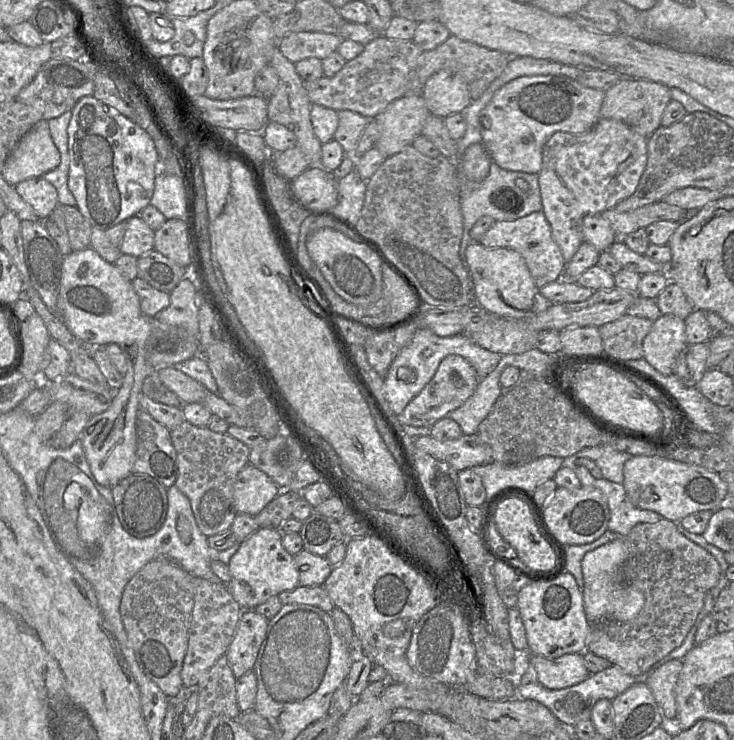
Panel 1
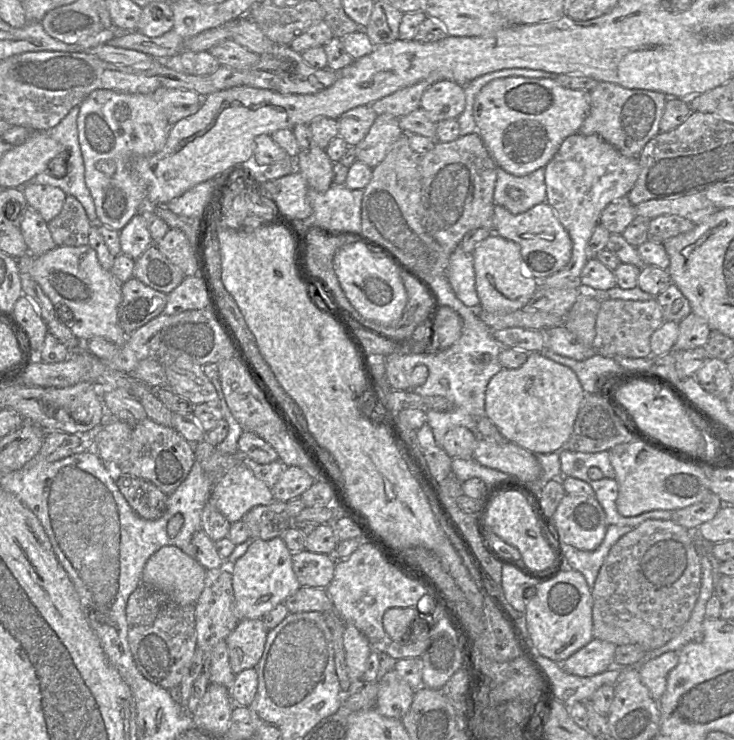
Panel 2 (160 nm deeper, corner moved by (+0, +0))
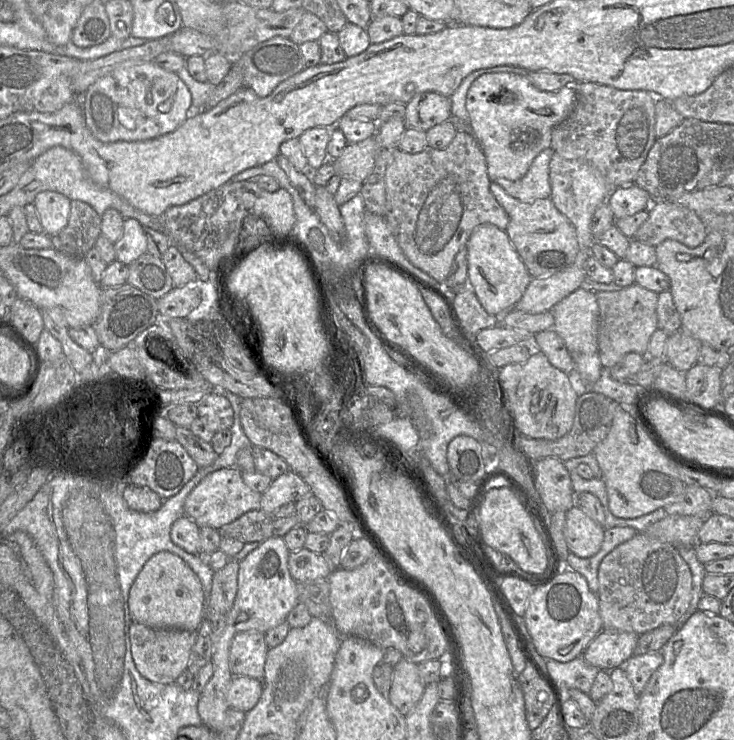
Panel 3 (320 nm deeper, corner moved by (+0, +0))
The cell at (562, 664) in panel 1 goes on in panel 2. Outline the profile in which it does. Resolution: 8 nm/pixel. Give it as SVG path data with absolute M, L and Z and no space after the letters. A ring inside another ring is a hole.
M593 638L565 660L561 667L565 672L580 677L603 673L614 666L616 648L613 643Z

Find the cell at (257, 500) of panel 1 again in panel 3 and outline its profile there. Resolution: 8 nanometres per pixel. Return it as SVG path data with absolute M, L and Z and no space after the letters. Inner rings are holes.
M237 467L222 468L204 477L189 493L184 502L185 516L200 527L219 529L244 513L260 509L261 495L249 488L242 479L242 471Z

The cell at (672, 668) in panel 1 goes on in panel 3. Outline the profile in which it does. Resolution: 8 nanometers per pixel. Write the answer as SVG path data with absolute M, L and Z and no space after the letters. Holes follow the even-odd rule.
M661 651L643 655L632 655L622 666L639 696L645 689L652 674L662 665L664 656Z

